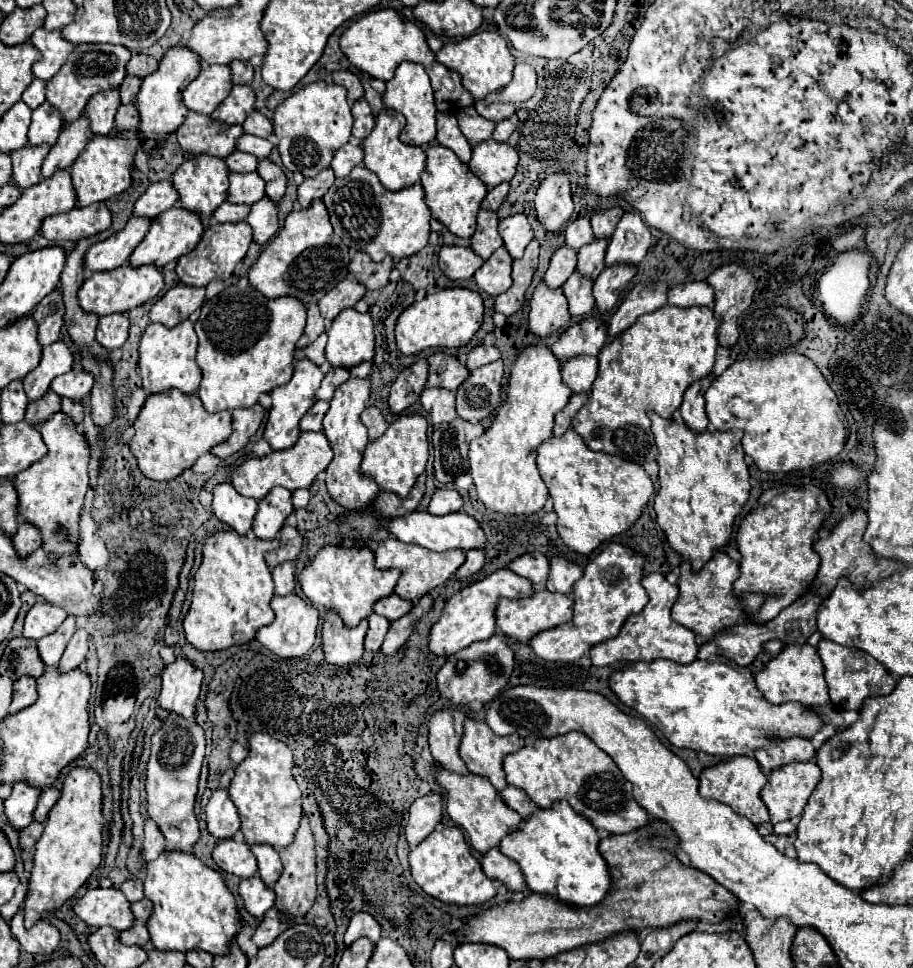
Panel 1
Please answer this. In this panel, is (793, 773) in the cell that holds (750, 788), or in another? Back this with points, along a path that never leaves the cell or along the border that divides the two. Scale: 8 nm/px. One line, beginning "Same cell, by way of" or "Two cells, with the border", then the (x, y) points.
Two cells, with the border (767, 776), (769, 783), (765, 783), (765, 786), (762, 788), (761, 797), (764, 804), (768, 807), (770, 822), (773, 825)

